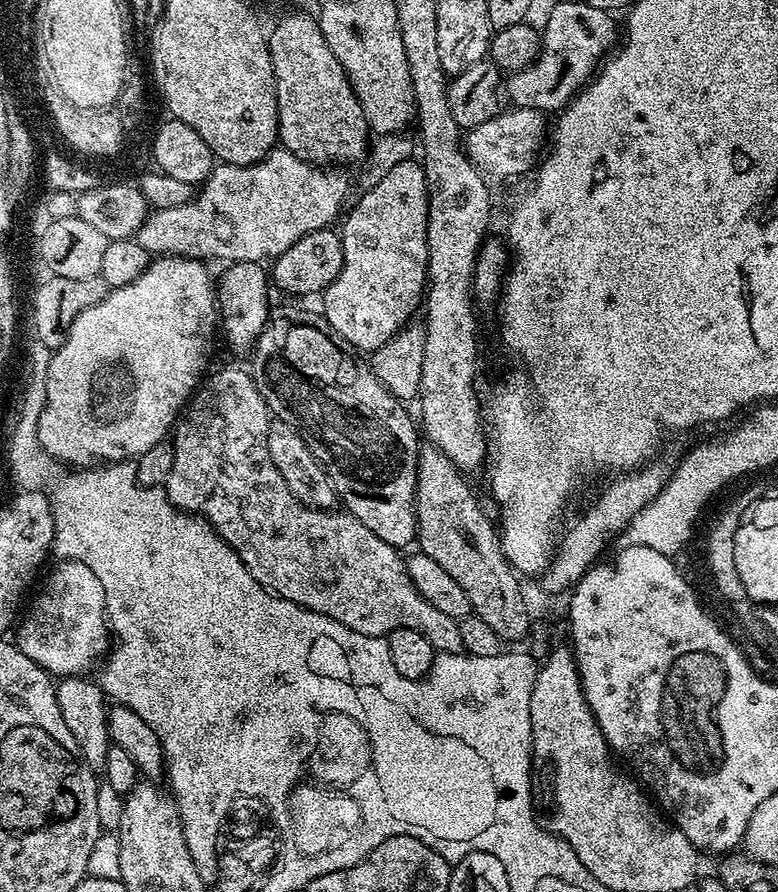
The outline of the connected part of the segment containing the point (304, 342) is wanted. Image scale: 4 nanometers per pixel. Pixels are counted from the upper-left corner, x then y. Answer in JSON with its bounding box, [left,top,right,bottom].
[250,308,422,550]

